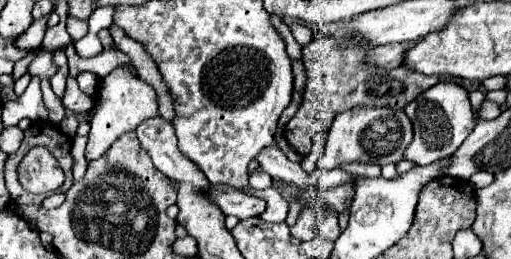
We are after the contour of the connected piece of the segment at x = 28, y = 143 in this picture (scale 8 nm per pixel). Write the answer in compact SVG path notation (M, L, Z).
M36 120L36 122L30 124L28 130L24 130L24 140L22 140L22 146L20 146L18 152L22 154L22 152L26 152L28 148L34 148L34 146L50 148L50 152L60 162L60 166L66 174L66 182L62 184L60 190L68 190L70 184L72 184L72 164L74 164L74 160L70 156L72 140L58 126L54 126L52 122Z

